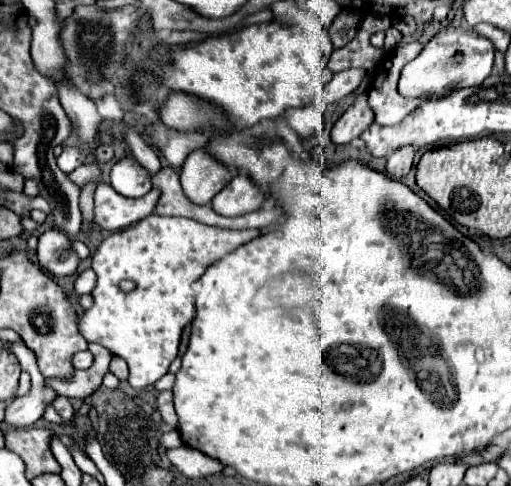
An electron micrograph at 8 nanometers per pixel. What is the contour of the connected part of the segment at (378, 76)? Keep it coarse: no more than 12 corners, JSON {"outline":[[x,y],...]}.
{"outline":[[399,44],[367,92],[377,124],[397,124],[421,98],[397,92],[401,68],[423,44]]}

